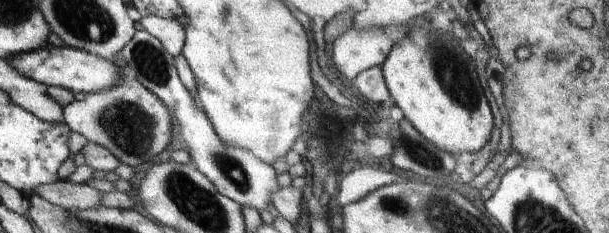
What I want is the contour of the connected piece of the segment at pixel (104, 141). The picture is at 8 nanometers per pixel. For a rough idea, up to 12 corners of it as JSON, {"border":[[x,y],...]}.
{"border":[[131,76],[63,107],[71,132],[134,169],[172,142],[172,113]]}

